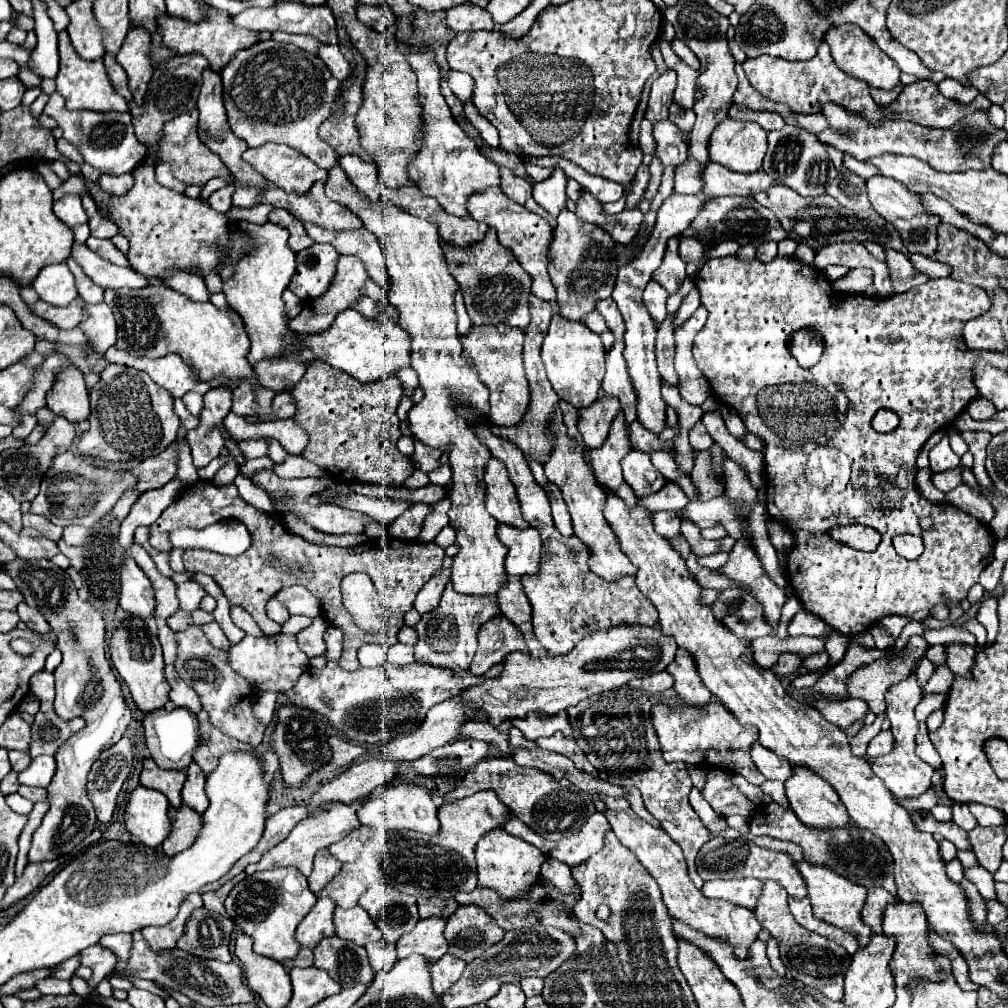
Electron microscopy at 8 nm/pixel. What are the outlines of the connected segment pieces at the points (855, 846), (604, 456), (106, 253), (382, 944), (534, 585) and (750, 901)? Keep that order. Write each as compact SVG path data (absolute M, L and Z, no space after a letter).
M777 802L761 804L755 808L755 814L749 820L749 830L753 836L771 836L777 840L795 842L803 848L803 858L811 864L825 864L837 874L849 878L853 884L863 888L881 886L891 894L897 894L895 882L893 882L893 858L889 854L889 848L881 838L869 834L869 830L861 830L857 824L849 824L841 830L815 830L797 820L793 810L781 808Z
M619 412L617 418L613 420L613 426L605 444L597 450L591 450L589 456L591 456L591 466L597 476L597 482L603 488L611 490L611 494L617 494L625 502L625 506L633 510L637 506L637 496L633 494L631 486L623 480L621 464L619 464L629 450L631 450L631 442L625 430L625 418Z
M91 236L91 238L87 240L87 246L89 246L93 252L101 254L103 258L111 260L111 262L117 264L117 266L129 266L127 256L125 256L123 252L119 252L111 240L99 240L99 238L93 238L93 236Z
M384 939L377 942L369 942L365 946L365 950L367 950L369 963L375 973L391 970L398 960L395 946L390 946Z
M551 532L549 538L545 538L543 552L541 552L541 568L535 576L523 576L523 590L531 600L533 606L533 628L535 638L541 642L541 646L549 654L567 654L573 650L573 646L591 634L593 630L611 628L617 624L645 624L645 626L657 626L657 610L653 602L649 602L635 586L633 576L619 578L617 582L605 582L601 576L593 574L589 570L589 548L577 538L577 536L561 536L559 532Z
M739 878L739 880L713 880L705 882L701 888L701 894L705 898L717 898L727 900L737 906L745 906L753 910L757 904L757 898L761 894L763 882L757 882L755 878Z

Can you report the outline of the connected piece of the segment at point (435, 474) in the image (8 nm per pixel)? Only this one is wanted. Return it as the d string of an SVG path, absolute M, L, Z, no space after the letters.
M445 462L443 466L439 466L437 470L433 470L433 472L429 472L429 480L433 482L433 484L439 484L439 486L445 486L449 480L451 480L451 470L449 470L449 464Z

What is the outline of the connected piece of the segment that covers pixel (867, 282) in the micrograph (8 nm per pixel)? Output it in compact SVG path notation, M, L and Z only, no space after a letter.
M855 268L845 278L837 280L833 288L845 294L863 294L873 284L873 270L871 268Z

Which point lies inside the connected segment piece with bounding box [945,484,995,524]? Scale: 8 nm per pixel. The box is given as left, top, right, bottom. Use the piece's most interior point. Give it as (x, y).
(963, 497)

